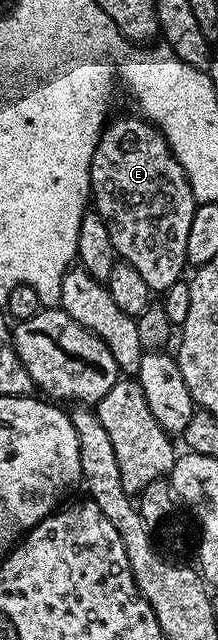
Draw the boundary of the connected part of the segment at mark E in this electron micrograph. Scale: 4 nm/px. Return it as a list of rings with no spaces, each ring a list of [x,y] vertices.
[[[134,116],[108,120],[99,136],[91,164],[93,209],[101,215],[105,227],[109,227],[109,239],[113,239],[118,260],[136,268],[152,294],[162,295],[169,287],[173,287],[173,283],[181,280],[183,269],[188,268],[185,246],[189,240],[189,226],[193,224],[197,202],[189,187],[187,173],[171,154],[163,132],[142,116]]]

